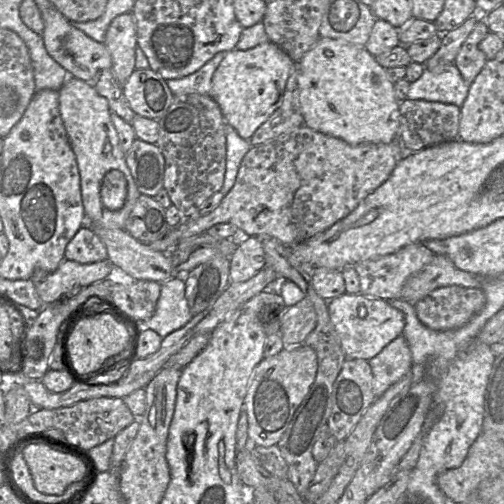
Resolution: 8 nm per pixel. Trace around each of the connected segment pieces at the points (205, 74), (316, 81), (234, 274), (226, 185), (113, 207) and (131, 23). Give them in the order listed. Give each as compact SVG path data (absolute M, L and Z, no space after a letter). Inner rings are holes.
M226 51L218 52L193 74L179 79L166 80L173 95L198 93L210 96L212 76L226 54Z
M319 38L299 64L299 100L304 125L350 145L388 144L398 140L400 102L395 95L395 84L364 46L342 39Z
M250 236L230 257L230 283L245 282L266 266L262 239Z
M225 120L224 130L226 135L226 171L220 192L226 195L232 189L240 164L252 145L249 140L241 138L235 129L226 123Z
M70 76L58 91L59 111L76 156L80 174L81 195L87 221L111 229L124 229L140 192L126 164L126 154L122 151L117 131L110 118L108 101L88 82Z
M132 13L118 15L110 23L104 41L111 59L112 71L123 86L135 70L136 24Z

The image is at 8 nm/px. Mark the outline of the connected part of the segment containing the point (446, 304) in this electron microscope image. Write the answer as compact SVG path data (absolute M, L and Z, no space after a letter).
M437 288L415 304L417 318L431 330L454 330L465 325L485 305L480 288Z

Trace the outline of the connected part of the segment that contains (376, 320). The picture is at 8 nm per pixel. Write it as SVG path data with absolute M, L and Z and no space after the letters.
M343 294L328 302L330 320L338 334L347 359L371 360L389 343L402 335L404 315L387 300L370 298L362 294Z

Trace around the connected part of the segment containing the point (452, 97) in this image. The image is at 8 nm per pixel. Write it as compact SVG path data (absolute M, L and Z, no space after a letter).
M453 63L440 73L425 69L421 77L410 84L406 98L452 104L461 108L469 88L470 85L464 81Z

